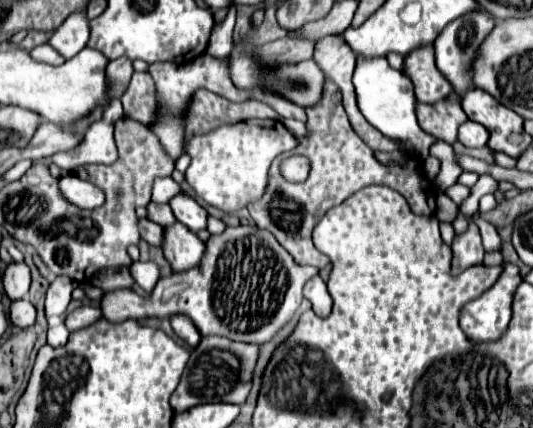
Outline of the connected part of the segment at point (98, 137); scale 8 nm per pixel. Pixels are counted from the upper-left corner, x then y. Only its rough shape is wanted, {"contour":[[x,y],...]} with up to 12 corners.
{"contour":[[112,100],[102,120],[68,152],[36,160],[74,170],[84,164],[112,164],[118,158],[114,122],[124,116]]}

